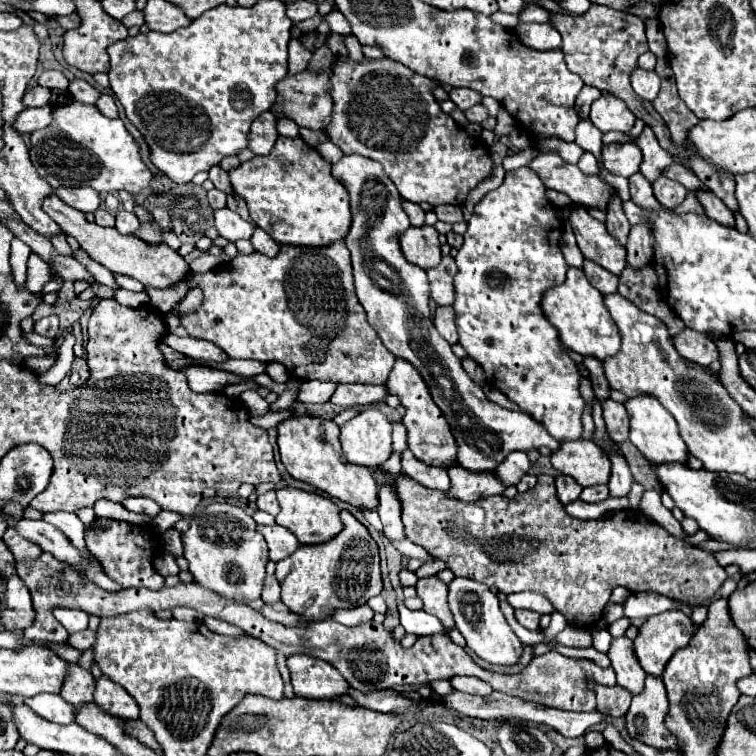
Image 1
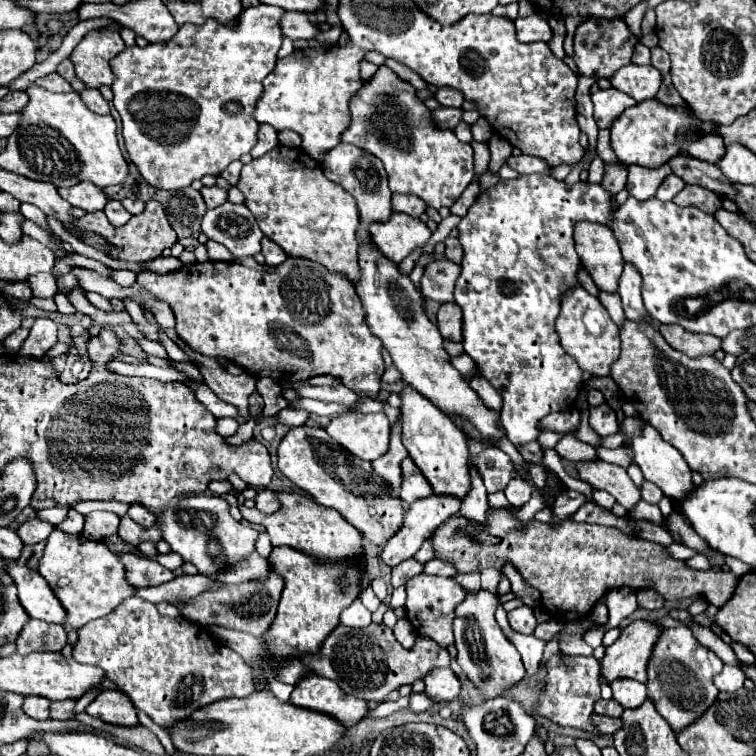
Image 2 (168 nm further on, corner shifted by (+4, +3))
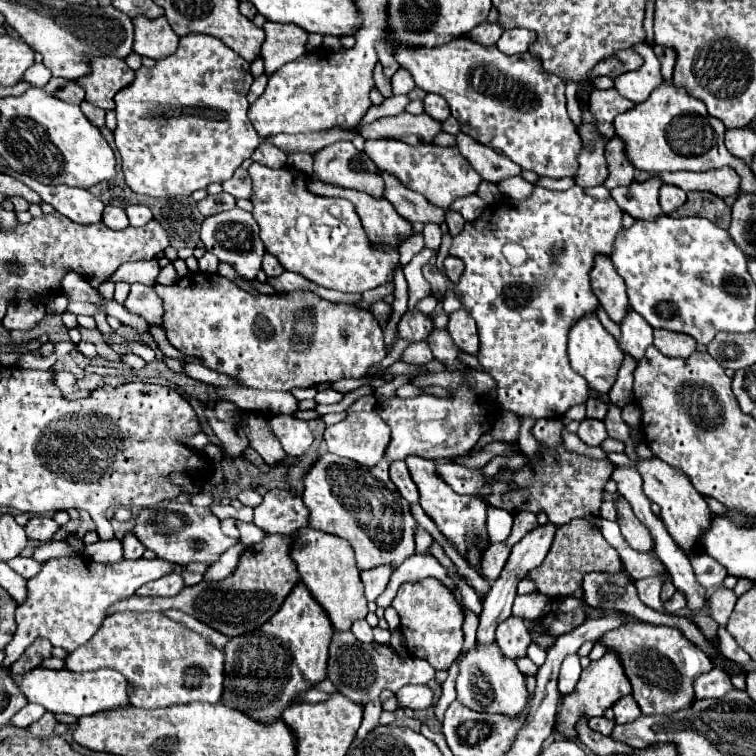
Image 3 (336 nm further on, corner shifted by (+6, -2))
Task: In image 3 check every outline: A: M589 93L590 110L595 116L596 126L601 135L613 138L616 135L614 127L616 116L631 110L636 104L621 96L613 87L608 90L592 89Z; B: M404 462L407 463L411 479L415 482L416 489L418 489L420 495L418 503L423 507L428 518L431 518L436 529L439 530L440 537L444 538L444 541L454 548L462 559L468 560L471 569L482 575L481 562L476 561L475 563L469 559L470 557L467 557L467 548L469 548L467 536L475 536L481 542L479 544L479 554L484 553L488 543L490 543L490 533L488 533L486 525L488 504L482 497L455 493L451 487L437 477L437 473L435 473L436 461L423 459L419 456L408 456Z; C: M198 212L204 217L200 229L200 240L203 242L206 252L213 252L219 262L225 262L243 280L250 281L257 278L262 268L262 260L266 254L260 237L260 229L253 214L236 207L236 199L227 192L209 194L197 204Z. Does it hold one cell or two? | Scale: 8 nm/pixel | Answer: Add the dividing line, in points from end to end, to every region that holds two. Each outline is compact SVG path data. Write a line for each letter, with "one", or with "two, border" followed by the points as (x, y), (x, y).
A: one
B: one
C: two, border (236, 207), (220, 212), (204, 218)

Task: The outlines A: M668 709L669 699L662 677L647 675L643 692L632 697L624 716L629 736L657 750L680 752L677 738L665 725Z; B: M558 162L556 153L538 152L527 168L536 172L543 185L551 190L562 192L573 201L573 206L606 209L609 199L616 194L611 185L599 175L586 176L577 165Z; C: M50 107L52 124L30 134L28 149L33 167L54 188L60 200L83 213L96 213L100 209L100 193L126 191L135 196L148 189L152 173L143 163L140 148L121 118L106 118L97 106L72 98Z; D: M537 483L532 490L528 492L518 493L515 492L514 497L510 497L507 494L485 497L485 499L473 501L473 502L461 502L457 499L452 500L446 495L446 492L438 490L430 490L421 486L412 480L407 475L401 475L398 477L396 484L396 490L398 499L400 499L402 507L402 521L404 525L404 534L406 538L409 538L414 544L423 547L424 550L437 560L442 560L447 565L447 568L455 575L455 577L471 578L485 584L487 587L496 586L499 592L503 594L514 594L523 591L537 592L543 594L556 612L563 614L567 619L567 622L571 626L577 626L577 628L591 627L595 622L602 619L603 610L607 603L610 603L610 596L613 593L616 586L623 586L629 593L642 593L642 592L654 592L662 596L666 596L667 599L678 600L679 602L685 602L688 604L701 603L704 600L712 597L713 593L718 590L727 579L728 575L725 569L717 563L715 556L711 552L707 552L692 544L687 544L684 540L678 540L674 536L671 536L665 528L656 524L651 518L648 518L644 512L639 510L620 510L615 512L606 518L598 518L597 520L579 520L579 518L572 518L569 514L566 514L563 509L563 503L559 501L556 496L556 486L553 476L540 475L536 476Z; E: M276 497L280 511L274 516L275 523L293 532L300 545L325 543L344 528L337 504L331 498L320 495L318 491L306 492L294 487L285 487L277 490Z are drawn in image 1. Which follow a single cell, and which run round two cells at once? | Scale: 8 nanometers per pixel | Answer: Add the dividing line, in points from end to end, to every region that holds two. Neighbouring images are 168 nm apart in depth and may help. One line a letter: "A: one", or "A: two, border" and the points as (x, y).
A: one
B: one
C: two, border (54, 189), (62, 186), (89, 185), (100, 192)
D: one
E: one

